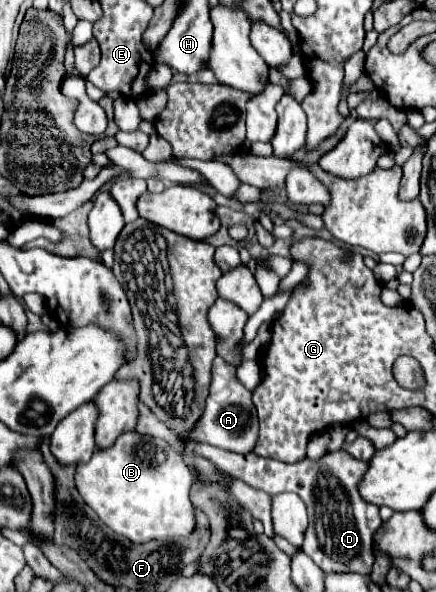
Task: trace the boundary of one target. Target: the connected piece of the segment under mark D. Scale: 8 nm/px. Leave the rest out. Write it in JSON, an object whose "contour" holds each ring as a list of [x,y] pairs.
{"contour":[[[139,403],[139,425],[137,431],[143,435],[161,437],[167,443],[175,445],[179,443],[185,451],[191,451],[195,455],[201,455],[209,461],[213,461],[219,469],[233,475],[235,479],[247,483],[249,487],[263,489],[269,495],[277,495],[281,491],[293,491],[297,493],[309,511],[309,529],[305,533],[303,553],[307,553],[315,565],[319,565],[325,573],[361,573],[369,575],[373,567],[373,535],[381,527],[379,507],[363,501],[359,495],[359,483],[369,467],[365,461],[355,461],[347,457],[341,449],[335,453],[327,453],[321,459],[303,459],[297,463],[283,463],[273,459],[263,459],[259,455],[239,455],[231,451],[217,449],[207,443],[187,445],[185,441],[179,441],[171,429],[163,427],[157,417],[151,415],[151,411]]]}

